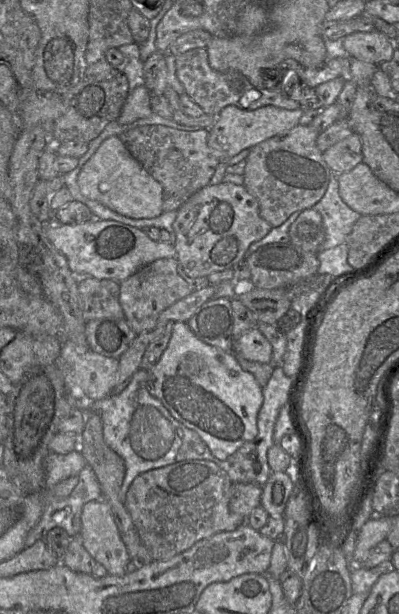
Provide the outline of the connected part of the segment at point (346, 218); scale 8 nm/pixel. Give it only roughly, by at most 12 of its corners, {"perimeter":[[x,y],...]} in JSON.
{"perimeter":[[331,173],[325,194],[312,207],[325,239],[320,251],[344,243],[362,216],[340,197]]}

